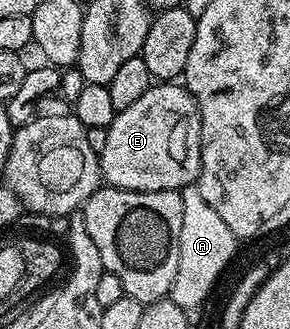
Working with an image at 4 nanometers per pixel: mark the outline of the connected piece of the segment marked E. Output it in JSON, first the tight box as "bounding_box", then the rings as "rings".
{"bounding_box":[100,81,202,191],"rings":[[[174,81],[152,85],[140,101],[115,114],[106,132],[108,142],[100,153],[100,162],[102,178],[109,186],[125,191],[181,191],[183,187],[197,184],[202,168],[202,118],[197,101],[185,86]]]}

